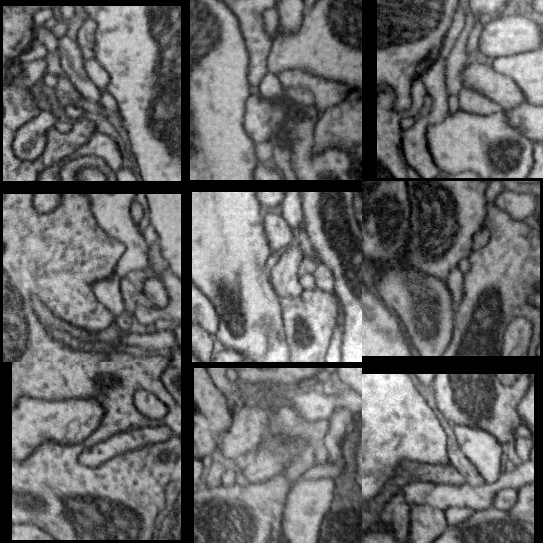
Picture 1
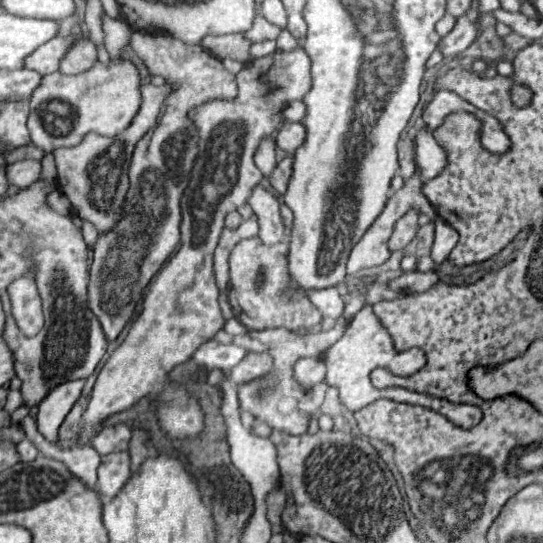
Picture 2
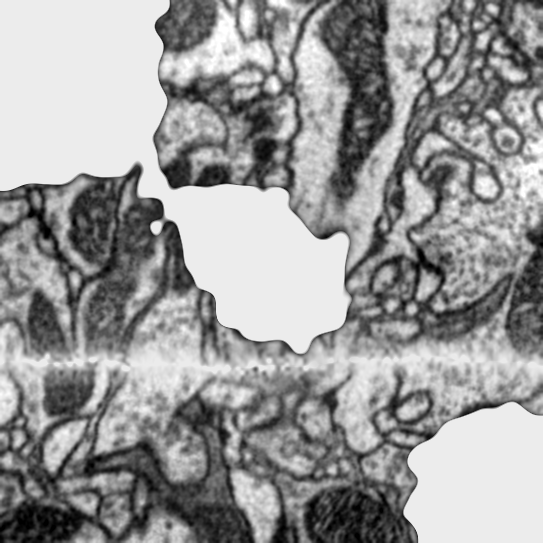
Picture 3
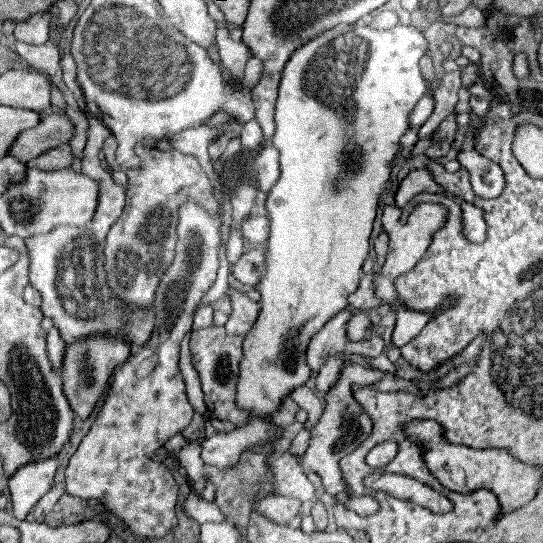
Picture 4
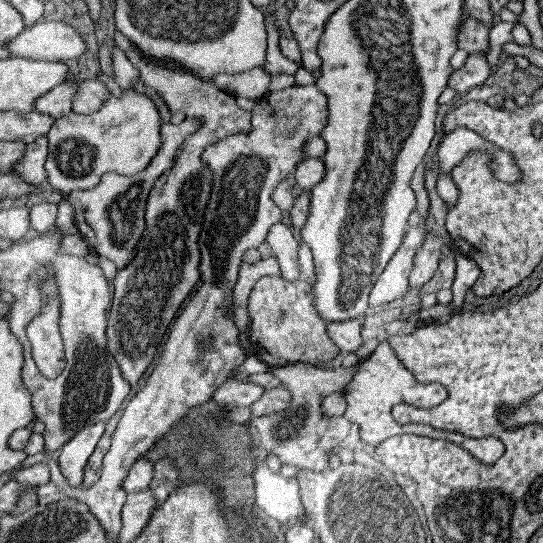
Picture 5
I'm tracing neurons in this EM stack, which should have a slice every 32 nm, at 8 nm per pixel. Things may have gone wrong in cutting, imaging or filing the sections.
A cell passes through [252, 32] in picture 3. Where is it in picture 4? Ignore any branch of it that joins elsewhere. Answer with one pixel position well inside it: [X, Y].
[235, 55]

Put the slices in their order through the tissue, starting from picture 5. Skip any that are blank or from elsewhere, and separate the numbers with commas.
5, 2, 3, 1, 4

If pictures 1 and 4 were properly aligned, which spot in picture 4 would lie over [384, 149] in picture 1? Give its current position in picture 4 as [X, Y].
[145, 201]

